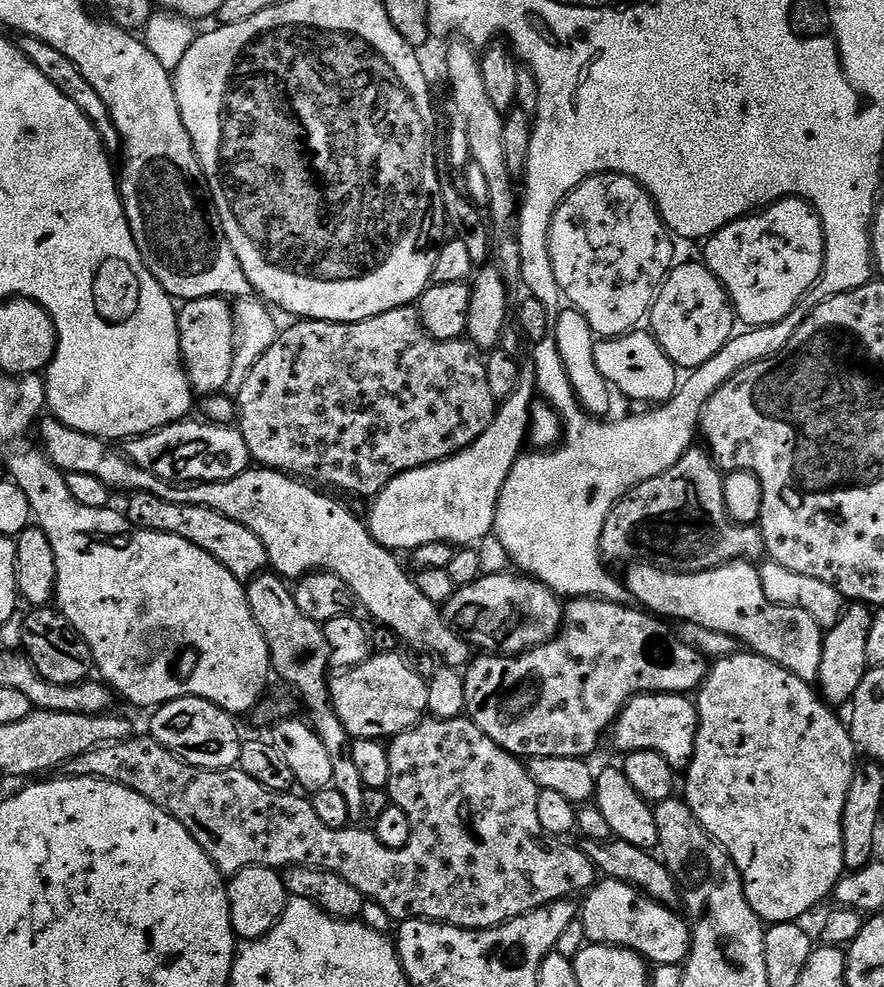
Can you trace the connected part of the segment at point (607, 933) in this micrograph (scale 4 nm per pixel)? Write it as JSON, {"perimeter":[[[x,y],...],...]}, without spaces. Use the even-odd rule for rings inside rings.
{"perimeter":[[[604,878],[583,897],[583,900],[584,908],[582,904],[578,918],[584,927],[584,938],[587,943],[629,948],[631,952],[637,952],[645,961],[656,966],[680,966],[687,960],[692,950],[692,930],[689,921],[673,909],[645,896],[640,889]]]}

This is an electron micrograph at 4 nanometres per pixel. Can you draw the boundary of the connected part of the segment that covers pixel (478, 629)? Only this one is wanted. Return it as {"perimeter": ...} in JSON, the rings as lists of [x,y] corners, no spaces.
{"perimeter":[[[483,575],[470,586],[455,589],[442,608],[444,619],[469,645],[488,654],[518,656],[550,642],[560,630],[562,604],[556,593],[527,575],[512,575]]]}

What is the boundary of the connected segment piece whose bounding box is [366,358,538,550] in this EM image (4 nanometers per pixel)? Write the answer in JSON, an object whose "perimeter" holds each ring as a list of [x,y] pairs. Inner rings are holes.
{"perimeter":[[[521,359],[518,386],[514,386],[510,398],[499,401],[496,417],[486,426],[482,438],[437,464],[394,478],[374,497],[372,513],[366,516],[373,538],[389,550],[411,550],[426,546],[426,542],[476,546],[493,535],[498,498],[514,462],[525,451],[532,427],[532,406],[537,400],[535,366],[531,359]]]}

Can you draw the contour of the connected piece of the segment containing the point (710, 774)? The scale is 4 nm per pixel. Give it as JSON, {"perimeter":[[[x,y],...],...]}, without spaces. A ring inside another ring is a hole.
{"perimeter":[[[740,650],[735,656],[717,659],[711,665],[704,683],[700,685],[694,703],[697,718],[696,741],[692,761],[688,763],[682,776],[682,798],[690,806],[694,818],[698,818],[701,826],[711,834],[712,839],[727,850],[728,856],[740,872],[746,898],[754,914],[758,914],[768,926],[803,921],[805,919],[803,916],[811,908],[818,907],[827,896],[829,899],[835,893],[836,883],[846,872],[842,858],[842,810],[846,810],[846,794],[850,790],[852,769],[858,760],[849,725],[845,721],[843,724],[832,713],[835,711],[821,699],[813,685],[798,678],[790,670],[770,662],[765,656],[756,655],[751,650]]]}

